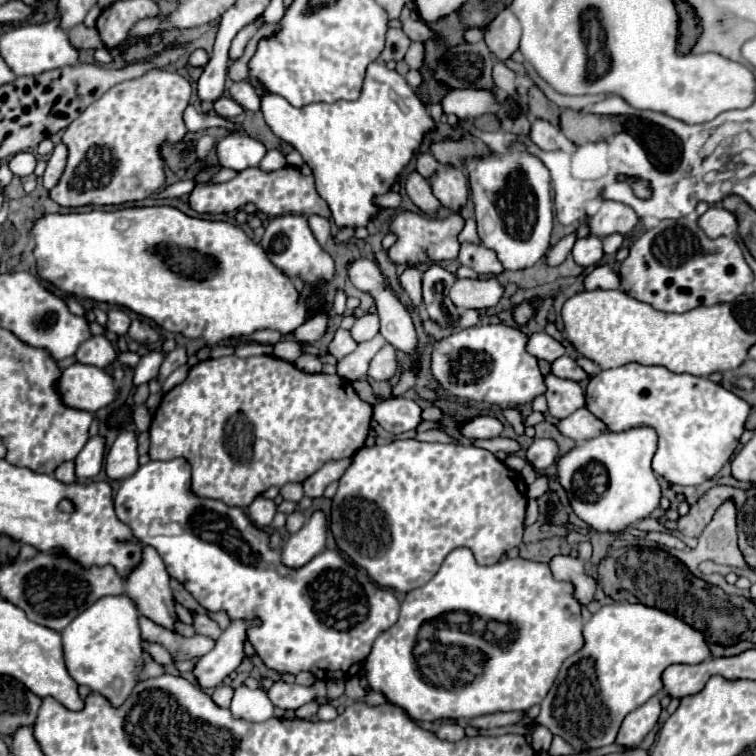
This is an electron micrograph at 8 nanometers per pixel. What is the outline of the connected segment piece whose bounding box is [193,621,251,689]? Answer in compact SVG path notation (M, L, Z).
M231 621L229 629L221 633L217 645L199 659L193 669L197 685L201 689L211 689L223 683L223 679L235 671L243 659L243 641L245 629L251 623L247 621Z

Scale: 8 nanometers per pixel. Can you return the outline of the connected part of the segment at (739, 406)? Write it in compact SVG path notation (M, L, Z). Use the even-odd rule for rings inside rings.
M627 363L617 369L601 371L589 381L585 399L587 409L607 425L607 431L619 433L635 427L653 427L659 435L659 445L653 457L653 471L675 485L699 485L715 477L735 453L751 409L747 401L741 401L741 397L727 391L721 383L709 381L707 377L671 373L665 367L645 367L639 363Z

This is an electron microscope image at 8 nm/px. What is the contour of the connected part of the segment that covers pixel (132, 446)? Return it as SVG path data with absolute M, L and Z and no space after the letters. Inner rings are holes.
M123 431L111 445L105 459L105 473L113 481L121 481L131 477L139 469L137 461L137 437L135 433Z

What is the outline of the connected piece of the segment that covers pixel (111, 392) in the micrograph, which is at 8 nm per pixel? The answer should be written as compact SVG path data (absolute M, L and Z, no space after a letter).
M83 363L63 369L55 385L63 405L91 413L109 405L117 397L113 377L103 369Z

